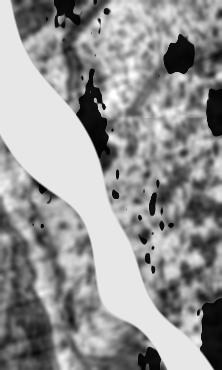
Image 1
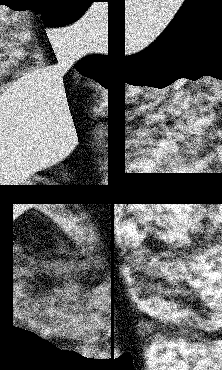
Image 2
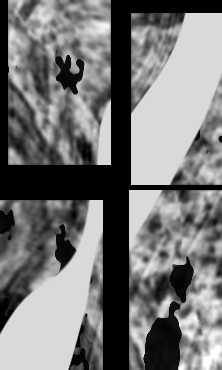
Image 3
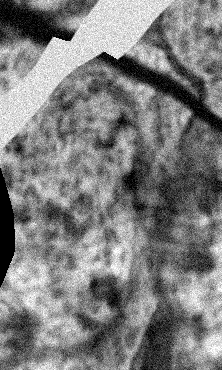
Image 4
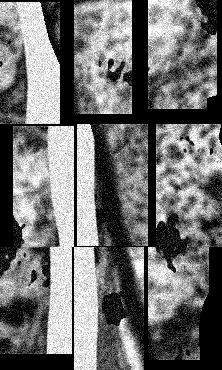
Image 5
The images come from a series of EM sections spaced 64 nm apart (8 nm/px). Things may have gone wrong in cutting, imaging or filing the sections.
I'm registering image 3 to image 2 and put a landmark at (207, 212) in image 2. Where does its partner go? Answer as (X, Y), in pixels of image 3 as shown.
(212, 141)

